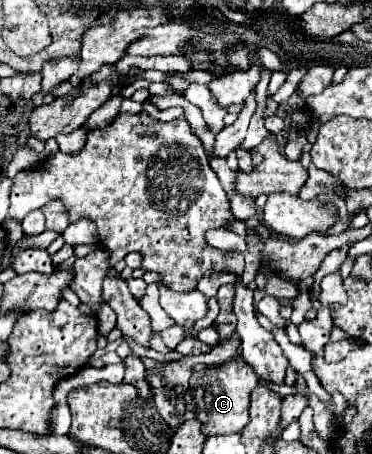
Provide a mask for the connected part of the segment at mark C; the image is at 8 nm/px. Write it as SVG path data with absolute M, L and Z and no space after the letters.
M233 358L219 366L209 366L209 368L219 368L217 374L223 380L219 380L219 384L215 384L215 380L211 380L211 376L207 376L207 370L195 372L191 376L189 390L183 396L187 410L191 410L195 414L195 418L201 420L203 434L207 434L207 436L239 432L249 422L249 394L257 386L259 378L255 376L253 368L247 362L243 362L241 358Z

